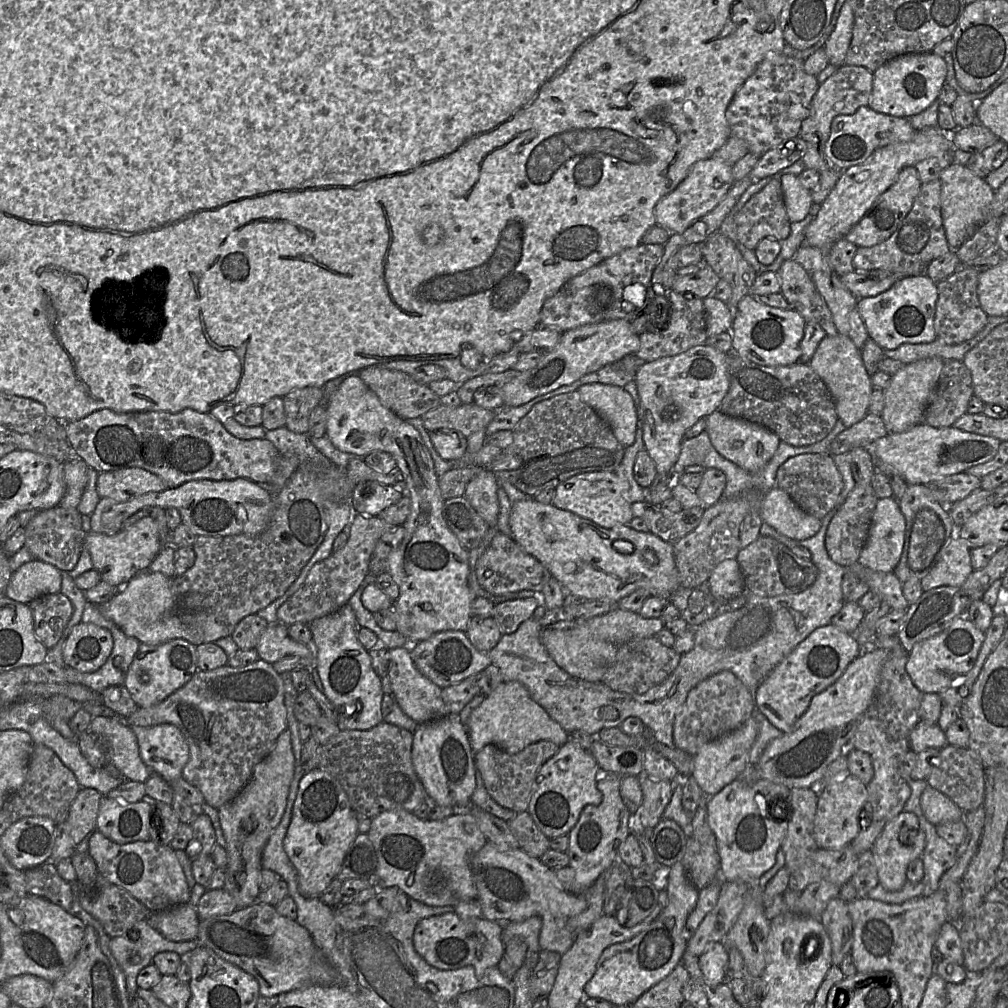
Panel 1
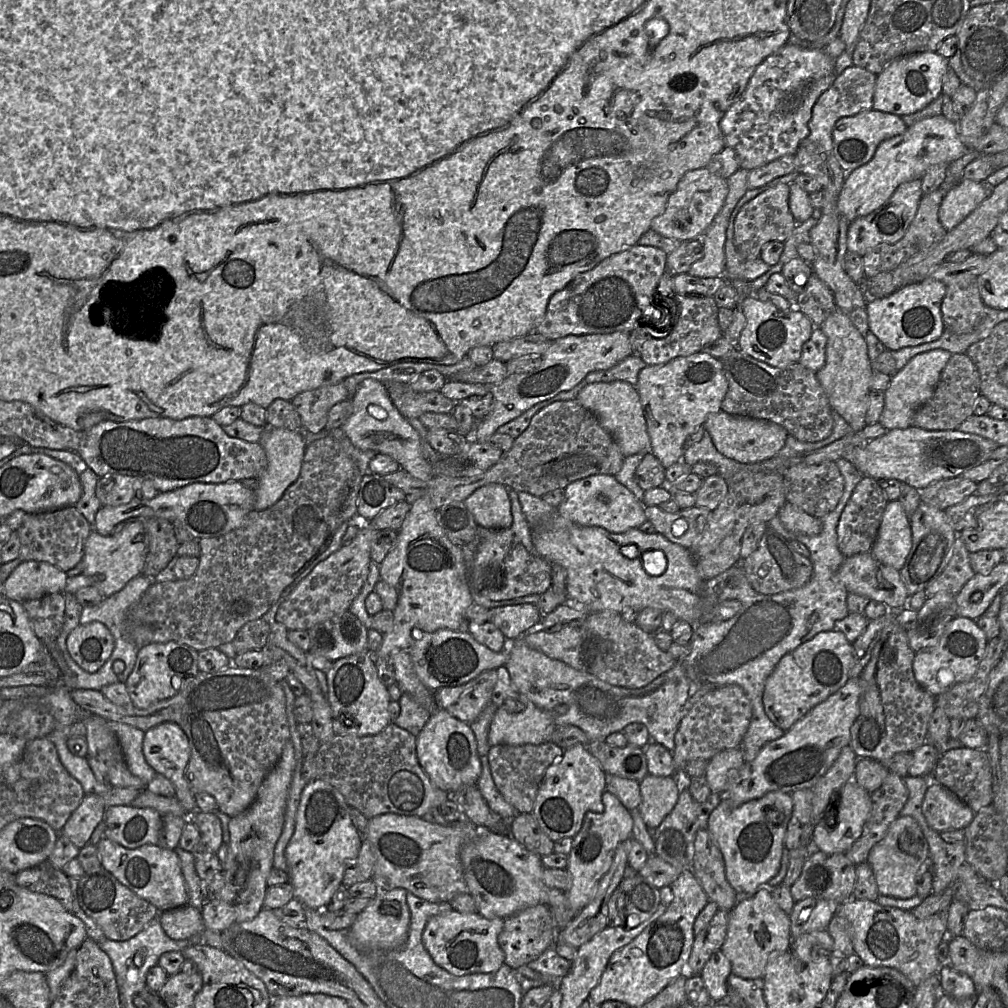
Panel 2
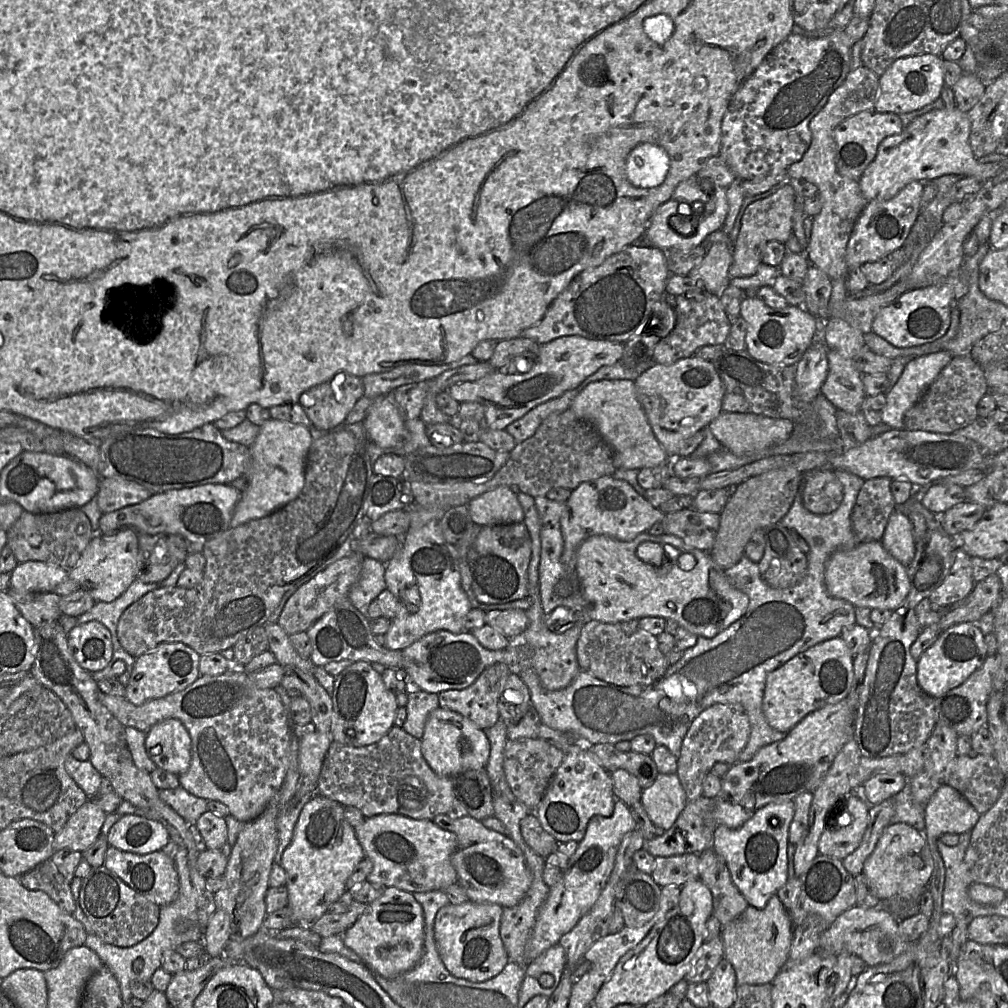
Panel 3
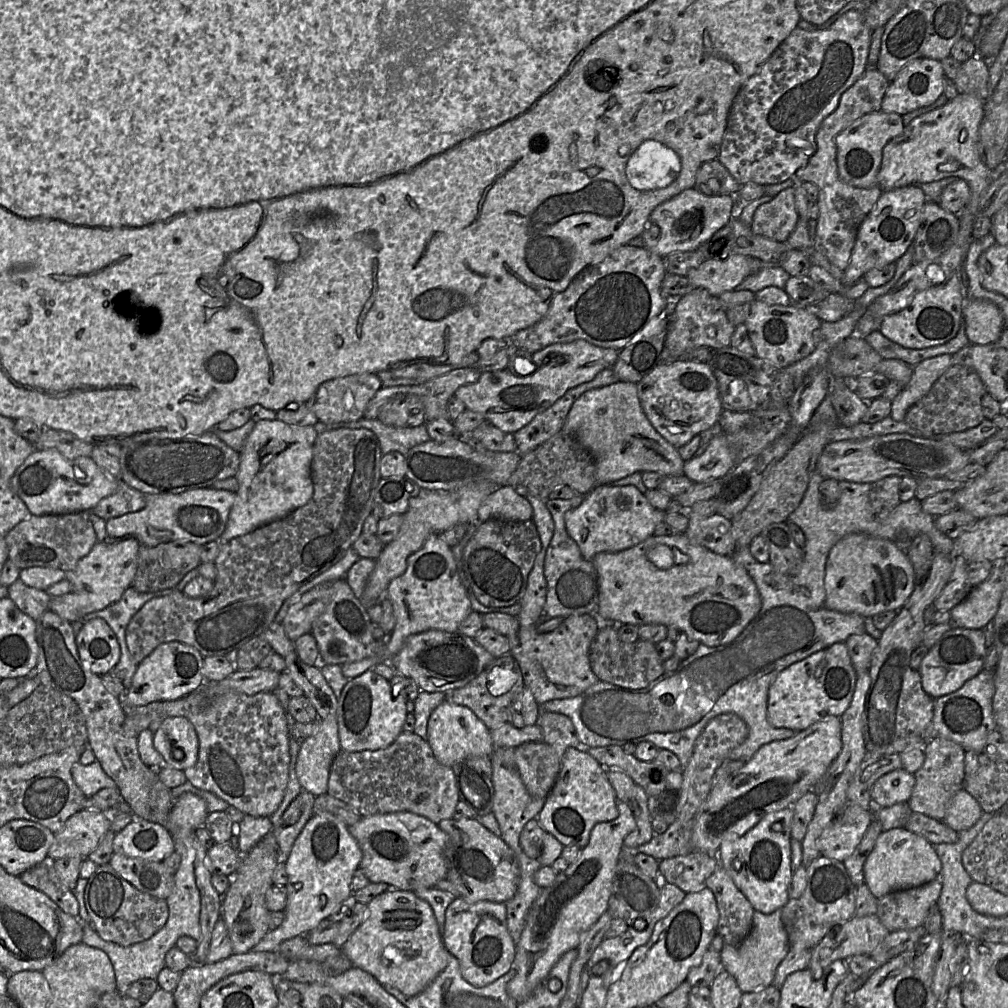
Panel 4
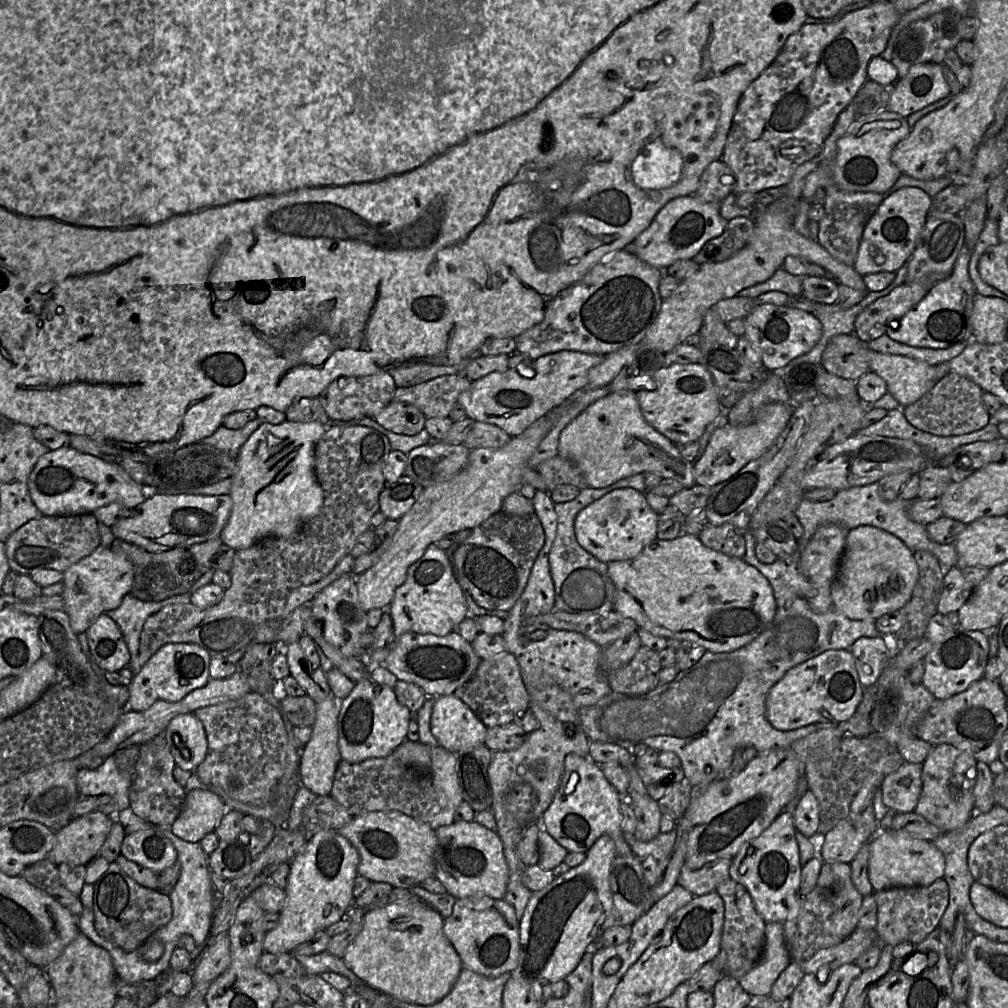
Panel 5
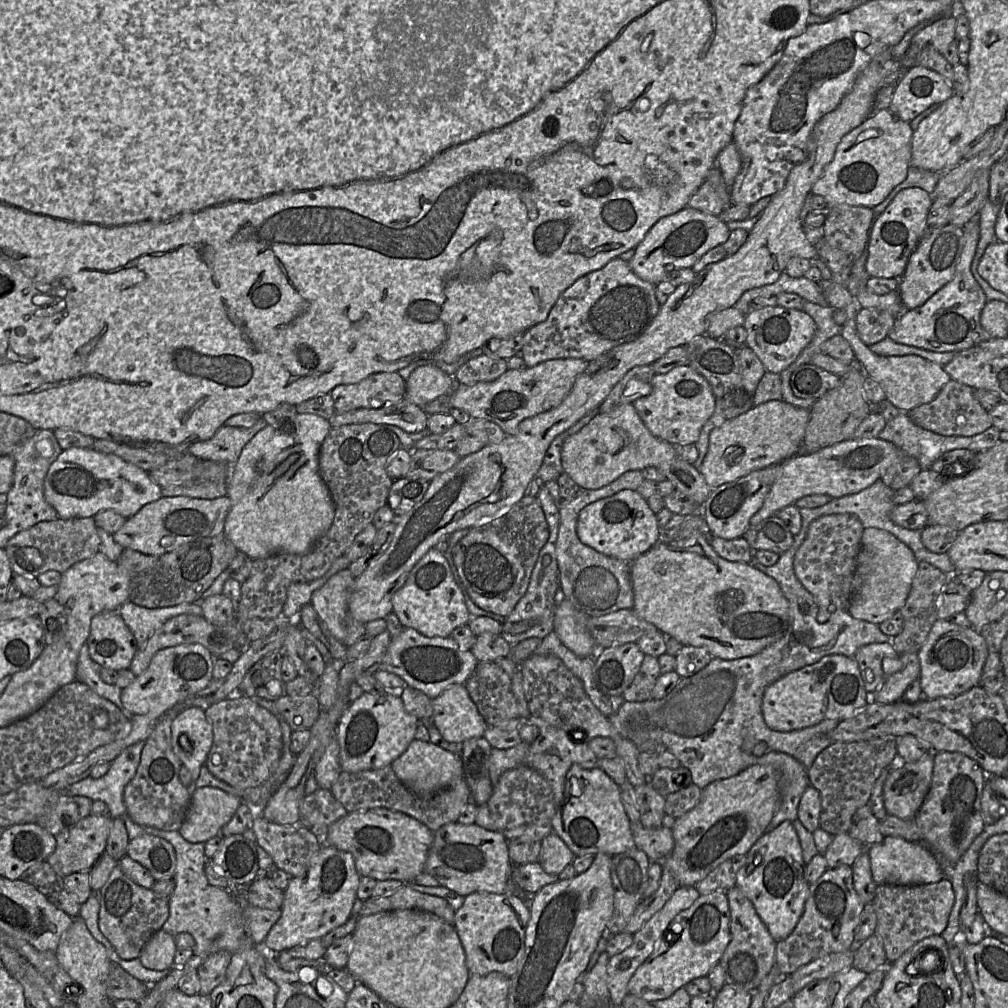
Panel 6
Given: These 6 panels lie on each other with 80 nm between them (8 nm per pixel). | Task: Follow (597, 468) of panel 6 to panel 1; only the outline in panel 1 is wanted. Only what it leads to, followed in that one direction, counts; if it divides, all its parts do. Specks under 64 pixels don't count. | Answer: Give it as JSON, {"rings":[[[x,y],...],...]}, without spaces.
{"rings":[[[591,383],[582,385],[578,392],[606,420],[624,447],[633,444],[638,427],[637,410],[632,396],[623,387]]]}

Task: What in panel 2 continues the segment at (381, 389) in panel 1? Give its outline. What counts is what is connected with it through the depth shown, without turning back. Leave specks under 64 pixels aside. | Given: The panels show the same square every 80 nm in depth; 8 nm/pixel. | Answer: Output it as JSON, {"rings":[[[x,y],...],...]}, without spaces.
{"rings":[[[395,381],[383,383],[391,401],[406,419],[419,418],[426,412],[452,413],[456,402],[440,391],[415,392],[408,384]]]}

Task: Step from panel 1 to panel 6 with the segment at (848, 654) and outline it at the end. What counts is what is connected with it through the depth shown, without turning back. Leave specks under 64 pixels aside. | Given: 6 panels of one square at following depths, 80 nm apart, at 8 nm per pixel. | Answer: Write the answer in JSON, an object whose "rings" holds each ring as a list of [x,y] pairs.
{"rings":[[[832,654],[771,684],[764,693],[762,714],[770,729],[790,732],[815,726],[825,720],[847,720],[870,702],[871,694],[864,688],[854,657]]]}

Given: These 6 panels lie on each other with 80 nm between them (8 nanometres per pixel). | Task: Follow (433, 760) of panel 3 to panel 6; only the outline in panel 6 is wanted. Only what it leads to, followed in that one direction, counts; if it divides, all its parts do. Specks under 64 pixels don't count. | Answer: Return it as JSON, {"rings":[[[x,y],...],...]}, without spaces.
{"rings":[[[464,684],[451,686],[436,698],[431,699],[431,705],[433,725],[447,742],[463,744],[469,739],[483,737],[488,728],[488,724],[470,698]]]}

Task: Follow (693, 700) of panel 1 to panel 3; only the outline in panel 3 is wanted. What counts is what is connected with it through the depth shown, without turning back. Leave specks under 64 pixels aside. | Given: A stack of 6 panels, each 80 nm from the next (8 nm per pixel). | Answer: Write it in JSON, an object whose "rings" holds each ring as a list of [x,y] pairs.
{"rings":[[[714,704],[702,711],[689,727],[677,758],[676,774],[686,794],[687,802],[702,796],[702,783],[716,763],[732,765],[745,747],[750,734],[747,713],[740,704]]]}

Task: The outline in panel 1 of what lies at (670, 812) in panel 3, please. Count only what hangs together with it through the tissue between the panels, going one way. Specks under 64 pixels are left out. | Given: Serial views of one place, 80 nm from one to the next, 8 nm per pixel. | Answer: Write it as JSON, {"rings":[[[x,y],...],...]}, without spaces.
{"rings":[[[644,771],[638,776],[643,793],[643,802],[634,820],[629,819],[630,833],[642,835],[645,828],[654,828],[663,818],[663,813],[669,804],[673,790],[671,781],[652,779]]]}

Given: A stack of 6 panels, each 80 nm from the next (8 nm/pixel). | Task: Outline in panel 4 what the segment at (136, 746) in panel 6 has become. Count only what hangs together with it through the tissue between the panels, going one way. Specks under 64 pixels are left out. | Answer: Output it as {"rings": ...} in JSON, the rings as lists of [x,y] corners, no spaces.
{"rings":[[[98,761],[84,765],[75,762],[71,767],[73,781],[86,797],[95,795],[102,788],[116,788],[117,785],[102,769]]]}

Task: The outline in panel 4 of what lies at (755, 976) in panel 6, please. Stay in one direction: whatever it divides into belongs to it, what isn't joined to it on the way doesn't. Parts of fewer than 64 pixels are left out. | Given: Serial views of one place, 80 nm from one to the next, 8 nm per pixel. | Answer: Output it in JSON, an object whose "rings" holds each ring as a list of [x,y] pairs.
{"rings":[[[721,864],[706,880],[706,886],[712,890],[719,911],[717,933],[725,944],[739,946],[751,931],[753,906]]]}

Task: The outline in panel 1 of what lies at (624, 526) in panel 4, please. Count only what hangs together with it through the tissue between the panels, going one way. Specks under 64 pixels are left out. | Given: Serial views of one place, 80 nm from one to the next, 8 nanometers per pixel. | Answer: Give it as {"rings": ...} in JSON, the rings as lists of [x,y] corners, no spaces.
{"rings":[[[587,472],[575,475],[555,488],[552,505],[591,520],[603,528],[628,525],[634,518],[628,491],[614,472]]]}

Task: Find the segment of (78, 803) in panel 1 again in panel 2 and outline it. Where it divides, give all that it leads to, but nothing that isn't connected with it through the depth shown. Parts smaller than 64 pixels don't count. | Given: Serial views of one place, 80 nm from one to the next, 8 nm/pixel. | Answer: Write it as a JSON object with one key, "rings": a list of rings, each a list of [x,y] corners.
{"rings":[[[85,794],[59,833],[79,849],[83,848],[88,844],[96,826],[103,820],[105,808],[100,795]]]}

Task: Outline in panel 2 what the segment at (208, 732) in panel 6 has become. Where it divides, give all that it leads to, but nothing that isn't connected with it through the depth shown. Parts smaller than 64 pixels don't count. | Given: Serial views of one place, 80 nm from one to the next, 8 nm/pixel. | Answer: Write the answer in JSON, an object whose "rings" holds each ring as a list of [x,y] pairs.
{"rings":[[[161,723],[145,731],[142,751],[146,762],[169,779],[175,790],[183,785],[191,750],[187,735],[177,723]]]}

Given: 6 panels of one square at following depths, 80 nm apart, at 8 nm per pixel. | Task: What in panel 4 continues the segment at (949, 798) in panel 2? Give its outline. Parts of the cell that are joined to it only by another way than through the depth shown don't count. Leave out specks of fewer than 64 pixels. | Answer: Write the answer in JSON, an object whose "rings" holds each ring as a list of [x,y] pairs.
{"rings":[[[960,789],[950,800],[942,821],[959,833],[971,828],[982,813],[977,800],[964,789]]]}

